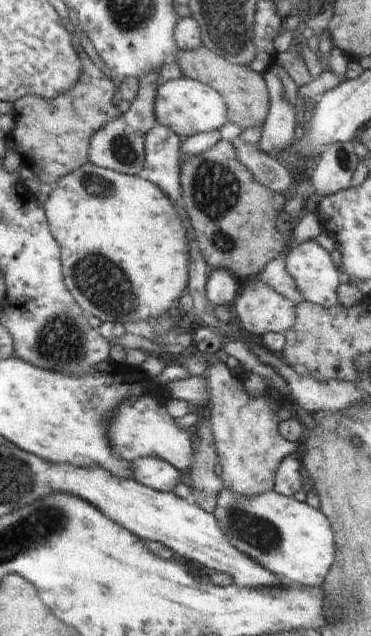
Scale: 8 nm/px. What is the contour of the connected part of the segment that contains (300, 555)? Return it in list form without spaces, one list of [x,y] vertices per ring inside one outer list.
[[[222,487],[216,498],[215,510],[212,512],[218,522],[219,528],[229,542],[239,552],[254,560],[269,572],[272,572],[281,585],[307,585],[321,587],[335,556],[334,532],[330,522],[317,510],[306,502],[297,501],[294,497],[286,497],[275,489],[266,490],[254,495],[244,495],[232,491],[231,488]]]

